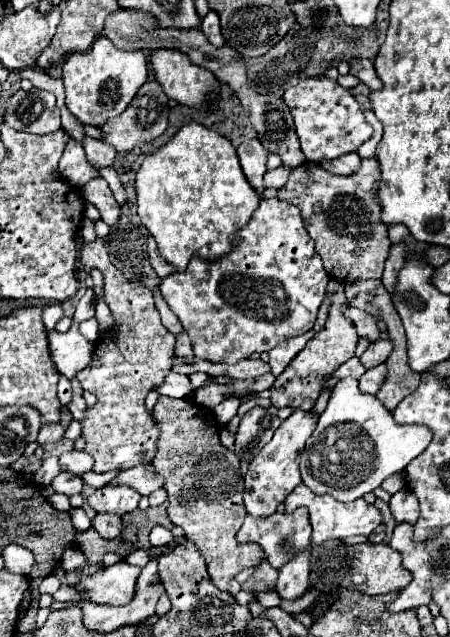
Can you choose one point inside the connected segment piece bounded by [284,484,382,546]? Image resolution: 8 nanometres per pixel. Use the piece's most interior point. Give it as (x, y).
(331, 520)

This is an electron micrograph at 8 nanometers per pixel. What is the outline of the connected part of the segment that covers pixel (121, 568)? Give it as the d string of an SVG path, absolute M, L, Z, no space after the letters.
M126 560L116 562L114 566L100 568L94 576L82 578L76 588L84 590L90 602L124 606L136 596L136 582L140 568L128 564Z

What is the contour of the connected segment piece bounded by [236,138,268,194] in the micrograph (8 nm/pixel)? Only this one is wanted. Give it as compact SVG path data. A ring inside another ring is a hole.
M258 138L246 140L238 146L238 160L240 166L248 178L248 182L252 182L252 186L262 194L262 176L266 172L266 156L268 152L264 150L264 146L260 144Z

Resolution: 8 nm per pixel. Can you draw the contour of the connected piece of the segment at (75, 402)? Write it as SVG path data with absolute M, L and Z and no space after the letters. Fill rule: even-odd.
M72 378L70 380L70 384L72 384L72 400L70 400L70 404L68 404L68 410L72 412L72 416L76 418L76 420L80 420L82 418L82 414L84 414L84 410L86 410L86 402L84 402L84 398L82 398L82 386L80 386L80 382L76 380L76 378Z

